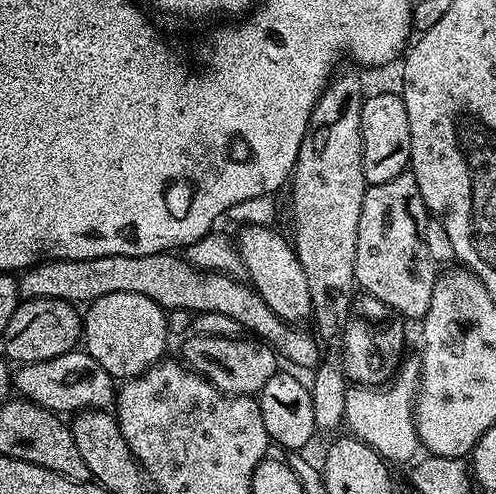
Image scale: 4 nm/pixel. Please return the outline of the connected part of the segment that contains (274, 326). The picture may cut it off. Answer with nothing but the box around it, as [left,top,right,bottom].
[17,251,323,370]

